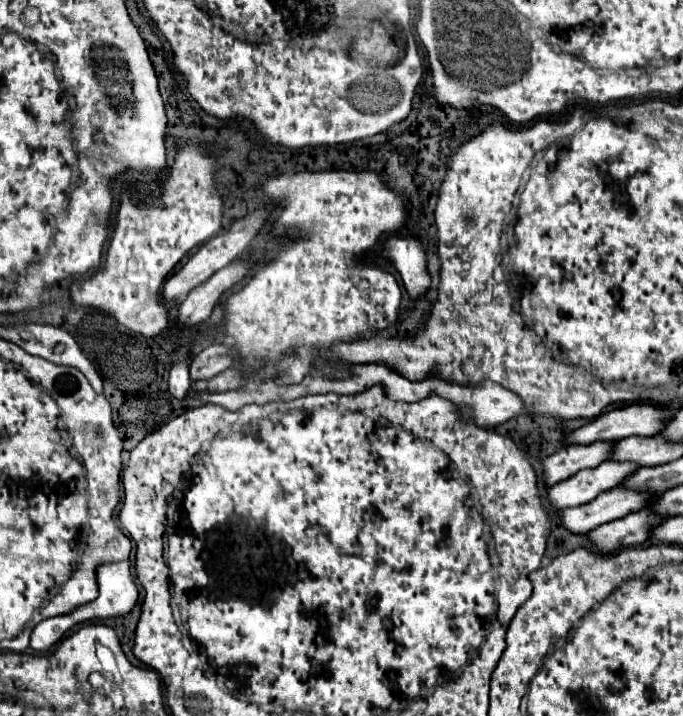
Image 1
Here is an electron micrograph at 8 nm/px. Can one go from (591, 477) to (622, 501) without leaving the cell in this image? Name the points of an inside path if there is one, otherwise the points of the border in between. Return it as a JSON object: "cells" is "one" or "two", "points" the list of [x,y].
{"cells":"two","points":[[556,512],[566,508],[583,506],[594,500],[602,492],[618,487]]}

